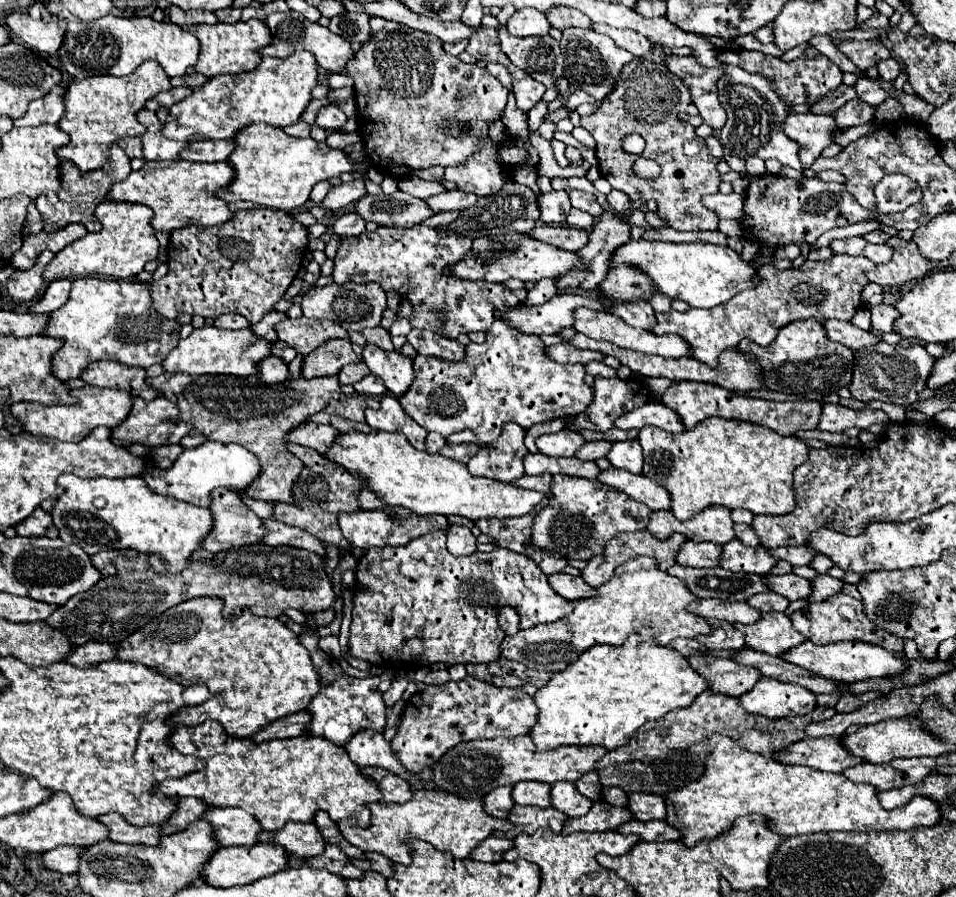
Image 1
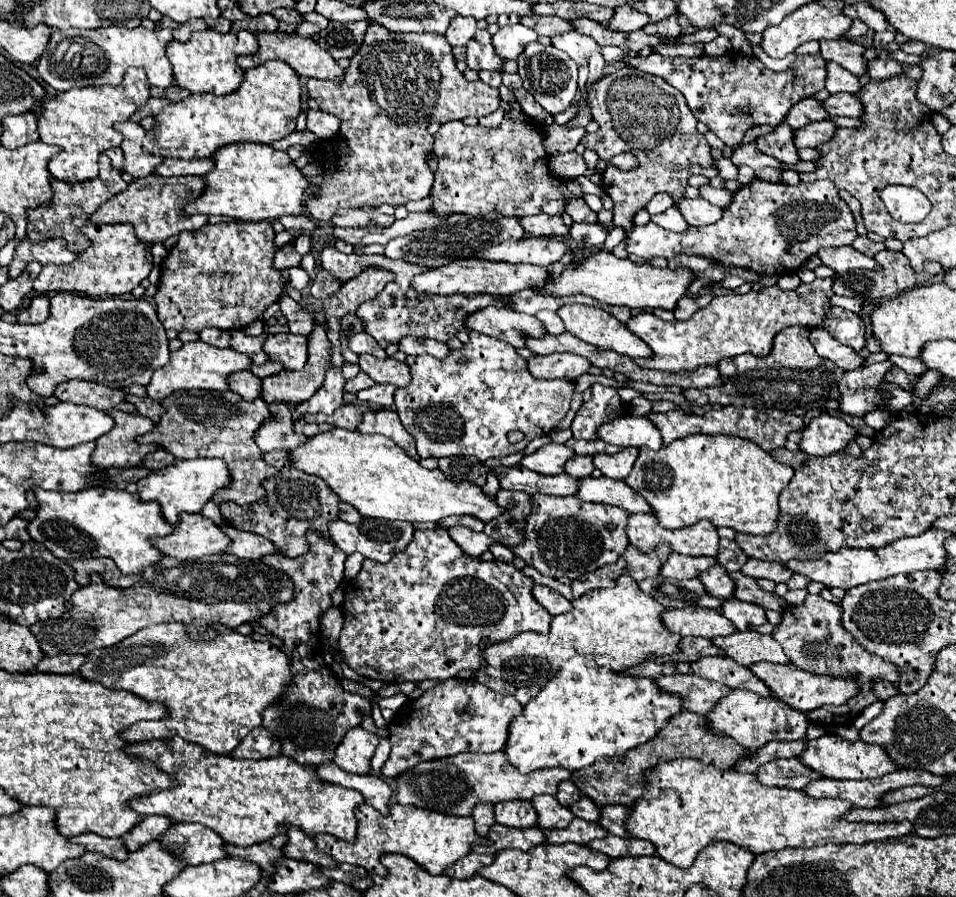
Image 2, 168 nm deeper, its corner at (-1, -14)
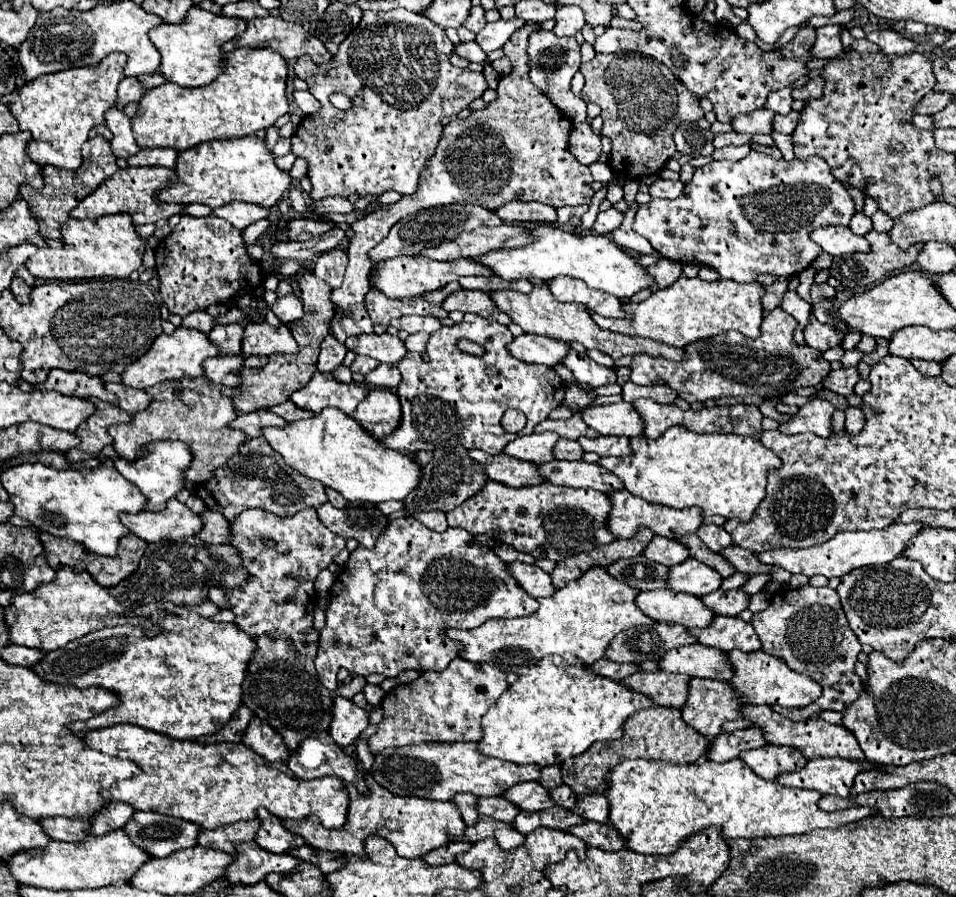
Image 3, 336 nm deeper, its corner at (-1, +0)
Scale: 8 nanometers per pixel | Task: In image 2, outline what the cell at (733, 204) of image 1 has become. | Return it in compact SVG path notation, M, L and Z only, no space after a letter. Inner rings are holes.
M680 199L674 207L684 215L690 225L710 225L722 217L722 209L704 199Z

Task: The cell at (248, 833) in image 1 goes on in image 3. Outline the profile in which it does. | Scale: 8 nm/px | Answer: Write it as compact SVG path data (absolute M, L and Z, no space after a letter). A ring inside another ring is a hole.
M138 811L134 819L128 821L124 831L138 841L152 857L170 857L180 849L190 849L198 845L200 825L182 821L154 811Z

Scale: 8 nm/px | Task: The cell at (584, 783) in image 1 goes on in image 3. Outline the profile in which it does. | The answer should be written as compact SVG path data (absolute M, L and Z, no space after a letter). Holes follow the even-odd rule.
M550 765L550 767L544 767L542 769L542 777L540 777L540 783L546 787L546 789L556 789L558 785L562 785L562 771L558 765Z

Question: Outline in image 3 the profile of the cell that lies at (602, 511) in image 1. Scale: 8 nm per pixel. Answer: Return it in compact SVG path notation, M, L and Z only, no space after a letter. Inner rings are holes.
M488 481L474 497L448 511L446 519L450 527L462 527L472 535L486 535L494 541L508 543L536 559L560 563L572 555L592 551L616 539L608 529L610 511L610 497L594 489L558 487L548 481L514 489L498 481Z

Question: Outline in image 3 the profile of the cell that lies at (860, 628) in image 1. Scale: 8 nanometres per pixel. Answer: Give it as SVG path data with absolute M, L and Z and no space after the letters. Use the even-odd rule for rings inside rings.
M804 585L800 589L784 589L774 593L770 607L762 613L756 613L750 621L762 641L762 651L782 657L798 673L806 673L822 685L822 695L814 707L782 709L774 705L772 709L792 721L804 721L810 715L820 711L844 711L850 707L862 693L862 679L856 675L856 661L862 645L850 629L846 615L840 605L840 597L830 587L812 587Z

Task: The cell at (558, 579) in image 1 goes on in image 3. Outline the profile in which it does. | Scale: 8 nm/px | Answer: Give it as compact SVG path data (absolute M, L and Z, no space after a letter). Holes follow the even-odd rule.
M510 563L510 573L512 577L522 585L522 589L540 599L540 597L552 597L556 587L552 583L550 573L542 571L536 565L526 565L526 563Z

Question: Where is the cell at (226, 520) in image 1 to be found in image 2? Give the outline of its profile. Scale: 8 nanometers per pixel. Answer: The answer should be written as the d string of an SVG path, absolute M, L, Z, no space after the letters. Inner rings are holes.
M180 515L180 523L170 535L150 539L158 551L176 559L200 559L202 555L224 553L230 539L210 519L202 515Z

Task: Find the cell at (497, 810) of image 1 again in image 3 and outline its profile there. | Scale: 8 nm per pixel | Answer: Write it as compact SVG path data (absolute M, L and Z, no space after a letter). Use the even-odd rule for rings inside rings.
M458 793L454 799L452 799L458 807L460 807L460 813L462 813L462 819L466 819L466 825L472 827L478 823L478 811L476 811L476 801L478 797L472 795L472 793Z

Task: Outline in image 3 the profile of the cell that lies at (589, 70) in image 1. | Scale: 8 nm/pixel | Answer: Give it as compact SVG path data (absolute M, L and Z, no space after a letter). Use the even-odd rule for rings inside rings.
M564 5L564 7L558 7L556 11L556 25L554 25L554 33L558 37L574 37L578 31L582 31L586 25L586 19L584 19L584 13L582 9L574 7L574 5Z

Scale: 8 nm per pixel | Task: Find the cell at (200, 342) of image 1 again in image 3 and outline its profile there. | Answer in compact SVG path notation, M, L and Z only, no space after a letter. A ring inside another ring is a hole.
M178 327L172 335L160 335L158 341L154 341L154 345L150 347L150 353L146 353L146 357L140 357L138 361L134 361L134 365L130 365L130 369L126 369L122 373L122 383L126 387L134 387L134 389L148 389L160 381L168 381L168 379L182 379L182 377L204 377L204 367L202 363L208 357L216 357L220 353L220 349L208 339L208 335L204 335L198 329L186 329L186 327Z

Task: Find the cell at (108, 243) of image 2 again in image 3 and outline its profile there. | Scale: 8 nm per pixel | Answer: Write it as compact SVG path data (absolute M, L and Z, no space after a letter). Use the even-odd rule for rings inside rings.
M106 215L98 219L70 219L62 225L62 249L42 247L26 261L28 271L36 279L60 279L60 281L82 281L94 277L118 277L124 279L142 265L146 245L136 233L134 223L128 215Z

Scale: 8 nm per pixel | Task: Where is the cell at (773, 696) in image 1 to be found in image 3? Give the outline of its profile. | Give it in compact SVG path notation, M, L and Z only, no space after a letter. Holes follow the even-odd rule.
M696 677L690 681L690 697L688 697L682 713L684 713L684 721L690 727L694 727L698 733L704 733L706 737L718 737L722 733L732 733L736 729L754 727L754 723L748 717L744 717L744 713L742 713L744 705L746 703L742 701L740 693L726 681Z

